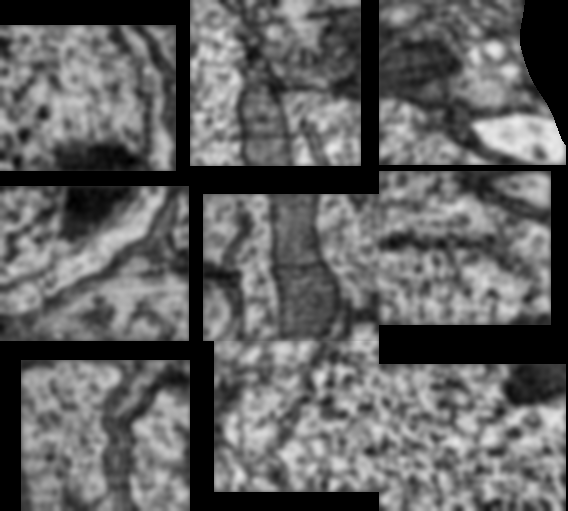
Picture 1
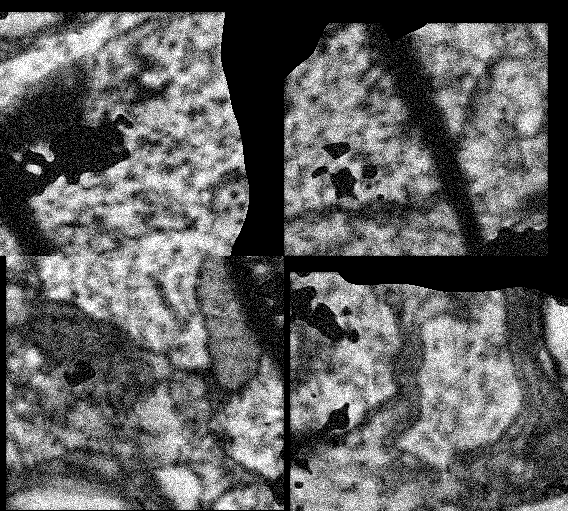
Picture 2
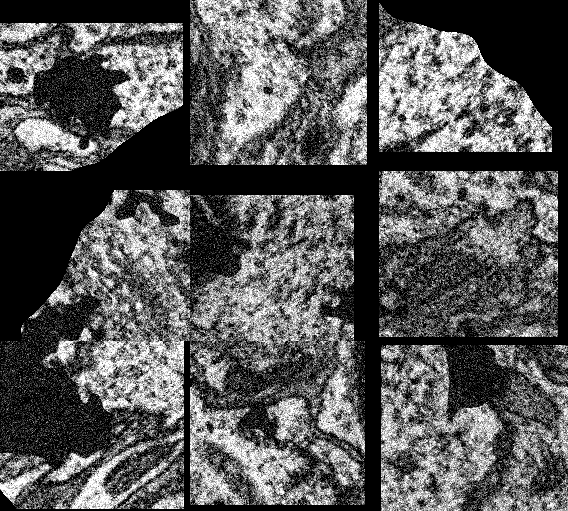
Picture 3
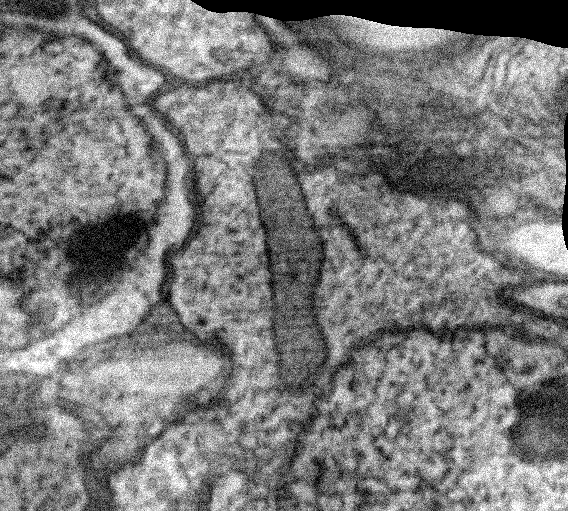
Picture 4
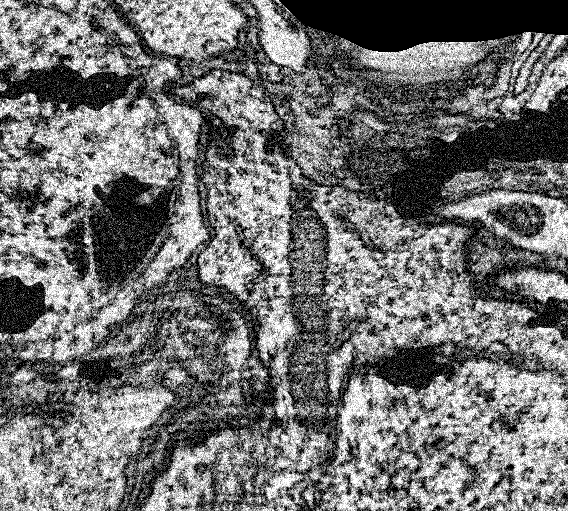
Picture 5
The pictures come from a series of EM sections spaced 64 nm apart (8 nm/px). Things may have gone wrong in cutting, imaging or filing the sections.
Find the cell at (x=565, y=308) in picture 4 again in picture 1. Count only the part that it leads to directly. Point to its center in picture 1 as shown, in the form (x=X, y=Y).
(x=539, y=189)

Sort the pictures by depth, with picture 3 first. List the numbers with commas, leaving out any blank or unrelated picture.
3, 5, 1, 2, 4

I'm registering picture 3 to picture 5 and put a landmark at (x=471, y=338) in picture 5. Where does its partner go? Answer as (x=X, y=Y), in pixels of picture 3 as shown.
(x=85, y=388)

